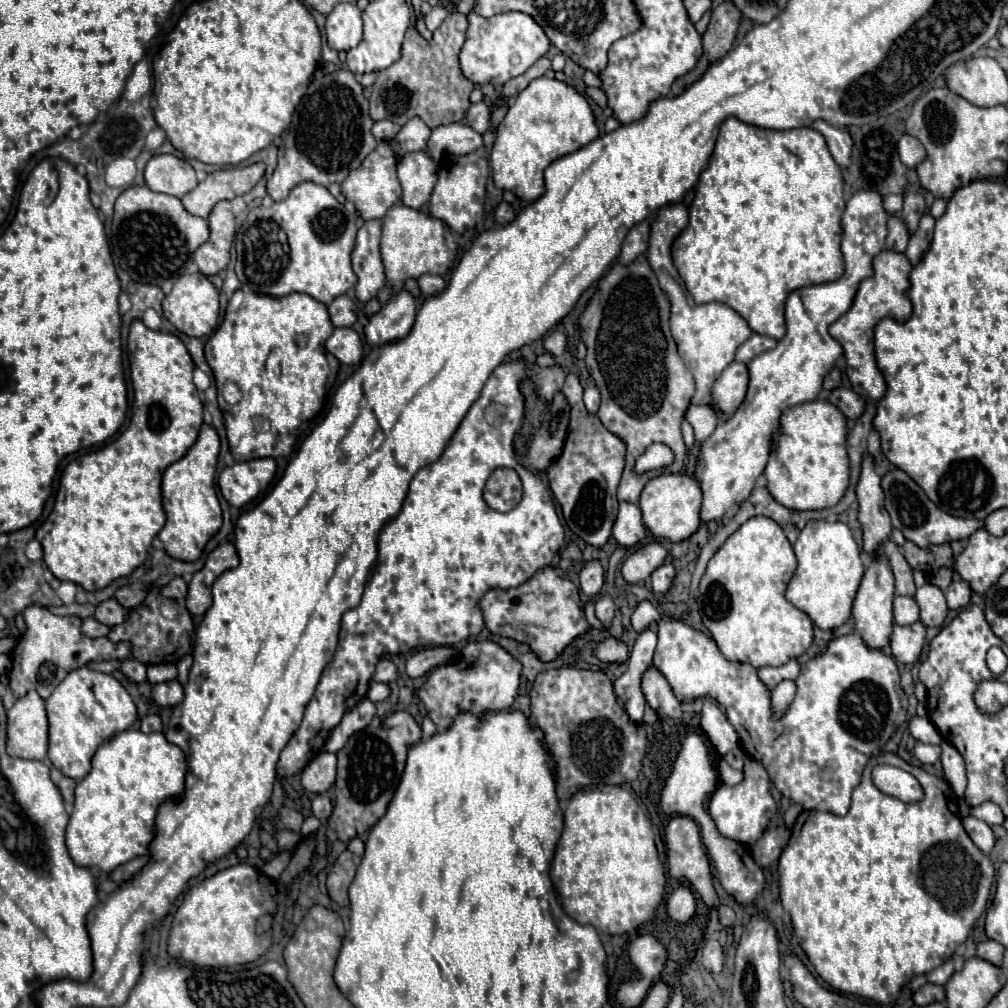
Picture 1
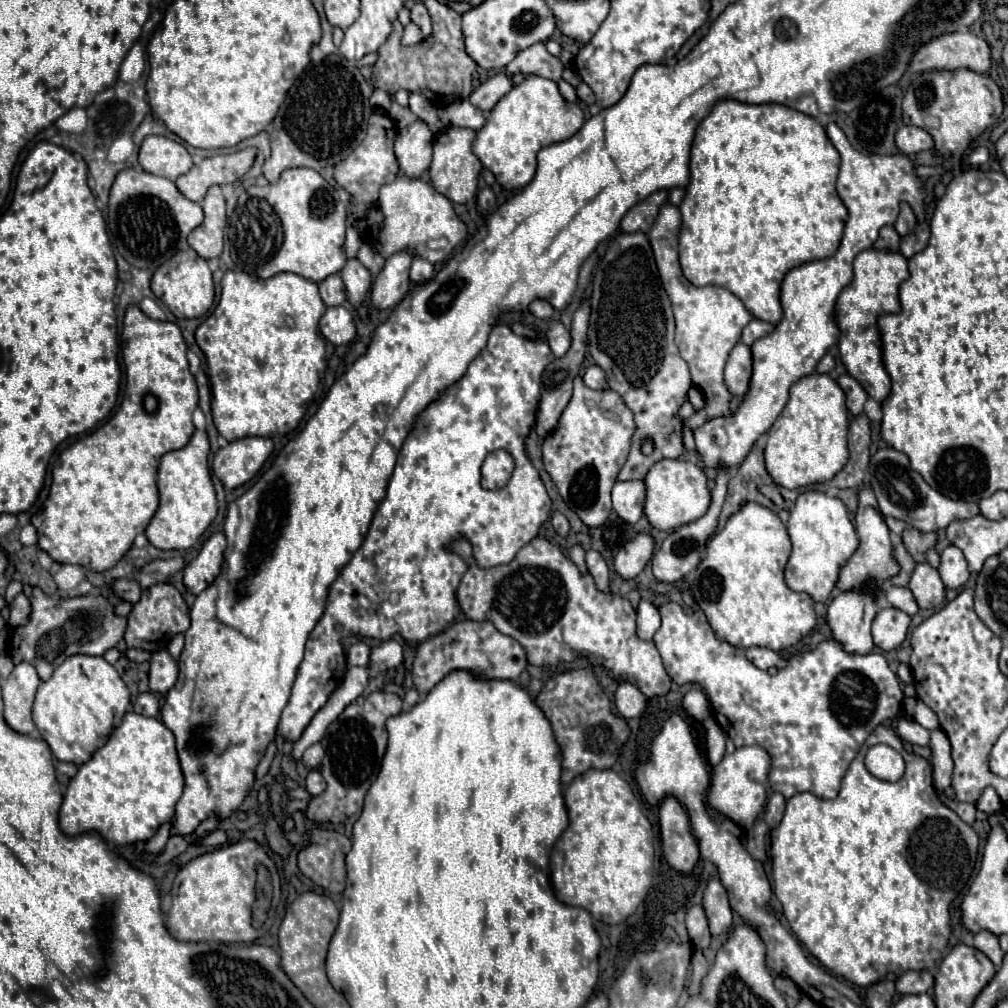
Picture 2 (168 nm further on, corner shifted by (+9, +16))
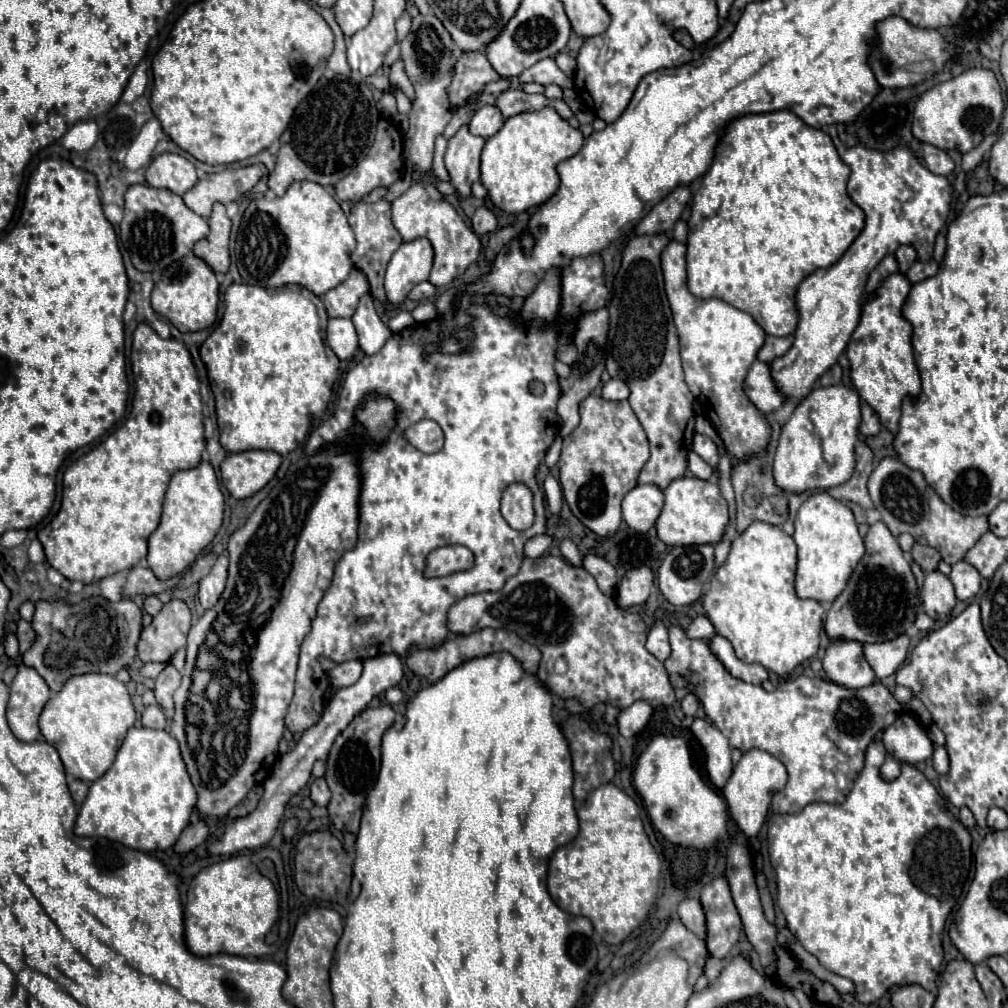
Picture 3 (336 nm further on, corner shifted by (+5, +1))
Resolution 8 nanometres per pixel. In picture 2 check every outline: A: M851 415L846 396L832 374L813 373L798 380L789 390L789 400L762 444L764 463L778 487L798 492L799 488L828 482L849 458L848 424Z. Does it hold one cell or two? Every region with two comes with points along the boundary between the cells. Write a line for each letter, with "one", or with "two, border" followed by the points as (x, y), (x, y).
A: one

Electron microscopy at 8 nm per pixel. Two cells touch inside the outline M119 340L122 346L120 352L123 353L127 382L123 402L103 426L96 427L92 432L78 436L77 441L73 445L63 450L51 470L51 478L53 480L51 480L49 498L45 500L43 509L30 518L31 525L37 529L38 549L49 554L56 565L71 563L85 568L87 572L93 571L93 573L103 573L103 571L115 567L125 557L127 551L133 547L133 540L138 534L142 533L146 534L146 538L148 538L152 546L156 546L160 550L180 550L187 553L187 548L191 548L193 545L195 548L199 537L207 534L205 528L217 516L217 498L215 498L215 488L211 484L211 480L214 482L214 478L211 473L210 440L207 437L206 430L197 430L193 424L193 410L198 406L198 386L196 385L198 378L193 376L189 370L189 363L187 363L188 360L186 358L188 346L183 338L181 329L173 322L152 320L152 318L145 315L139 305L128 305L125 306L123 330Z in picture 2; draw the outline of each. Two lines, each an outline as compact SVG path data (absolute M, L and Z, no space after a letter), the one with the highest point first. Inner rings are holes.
M128 305L125 306L125 315L123 319L123 330L121 337L121 351L123 354L123 362L125 363L126 372L126 386L125 386L125 397L121 402L118 409L110 416L109 420L101 427L96 427L92 432L88 432L82 436L78 436L77 441L63 450L58 457L57 463L53 465L51 470L51 487L49 490L49 498L45 500L44 507L40 512L35 513L30 518L30 523L37 529L38 535L38 549L45 551L49 554L50 558L54 560L56 565L62 564L75 564L85 568L86 571L93 571L93 573L103 573L103 571L110 570L115 567L117 563L122 560L127 551L134 545L135 538L138 534L145 533L145 529L149 525L149 521L152 520L153 515L159 505L160 496L158 493L157 486L157 469L159 460L172 450L179 450L183 448L191 435L195 433L195 426L193 424L193 410L198 406L198 382L197 376L193 376L189 370L189 363L186 358L186 352L188 346L186 345L185 339L181 333L181 329L177 324L169 321L152 320L149 316L139 308L139 305Z
M195 430L189 442L179 448L167 452L159 460L157 469L157 486L160 496L159 505L152 520L145 529L146 538L152 546L160 550L180 550L197 546L201 535L205 536L205 528L217 516L217 498L211 473L210 440L206 430Z

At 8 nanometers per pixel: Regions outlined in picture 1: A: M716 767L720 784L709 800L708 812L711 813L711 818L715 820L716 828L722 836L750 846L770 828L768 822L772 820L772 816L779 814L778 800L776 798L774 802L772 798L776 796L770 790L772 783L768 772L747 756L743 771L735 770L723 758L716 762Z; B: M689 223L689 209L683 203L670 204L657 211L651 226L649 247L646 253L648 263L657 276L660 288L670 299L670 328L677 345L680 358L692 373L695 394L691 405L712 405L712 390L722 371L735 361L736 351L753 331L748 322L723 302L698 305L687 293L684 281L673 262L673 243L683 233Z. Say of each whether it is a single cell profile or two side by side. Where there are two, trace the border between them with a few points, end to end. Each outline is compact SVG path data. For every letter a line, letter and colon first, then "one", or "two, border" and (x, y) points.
A: two, border (743, 771), (742, 778), (738, 783), (734, 785), (720, 784)
B: one

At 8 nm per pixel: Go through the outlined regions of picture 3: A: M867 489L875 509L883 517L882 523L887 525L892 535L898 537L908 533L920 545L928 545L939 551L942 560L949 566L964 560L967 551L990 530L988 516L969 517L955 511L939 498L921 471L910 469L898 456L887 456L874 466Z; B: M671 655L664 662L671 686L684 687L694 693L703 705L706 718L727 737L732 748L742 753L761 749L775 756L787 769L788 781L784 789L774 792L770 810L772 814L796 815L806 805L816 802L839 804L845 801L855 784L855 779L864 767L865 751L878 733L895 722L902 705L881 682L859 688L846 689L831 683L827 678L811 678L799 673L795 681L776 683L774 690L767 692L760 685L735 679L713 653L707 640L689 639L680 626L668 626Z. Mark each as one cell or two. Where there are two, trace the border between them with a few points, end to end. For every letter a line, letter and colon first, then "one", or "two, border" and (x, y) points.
A: one
B: one

